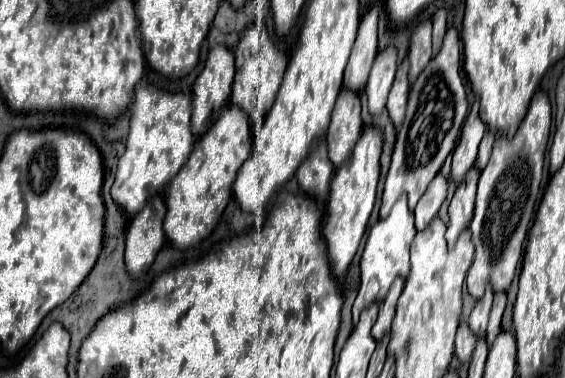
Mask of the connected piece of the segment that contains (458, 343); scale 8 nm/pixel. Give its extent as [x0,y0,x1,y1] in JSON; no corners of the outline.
[455,322,475,362]

